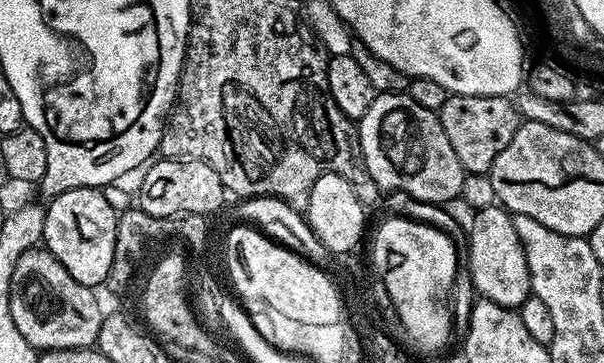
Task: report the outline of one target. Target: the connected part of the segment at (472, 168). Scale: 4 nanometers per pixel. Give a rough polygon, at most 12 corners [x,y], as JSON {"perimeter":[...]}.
{"perimeter":[[508,94],[451,96],[439,111],[469,174],[488,174],[521,130]]}

